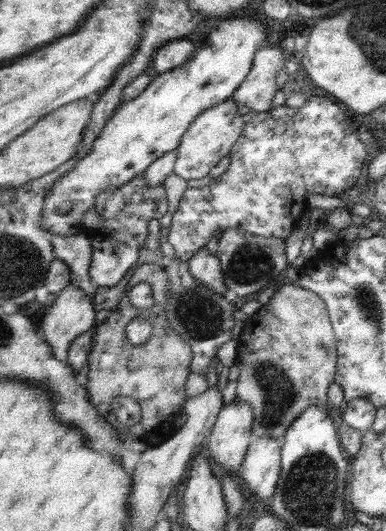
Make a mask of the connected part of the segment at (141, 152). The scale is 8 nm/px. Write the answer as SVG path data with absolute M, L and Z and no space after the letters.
M234 17L218 20L206 37L208 40L196 48L192 60L160 74L141 96L122 103L94 142L92 151L72 171L60 177L48 193L44 207L46 232L60 236L87 232L86 213L96 211L98 196L126 186L160 157L178 150L184 135L200 115L236 95L251 74L260 48L267 44L266 34L268 26L258 20L234 20Z

